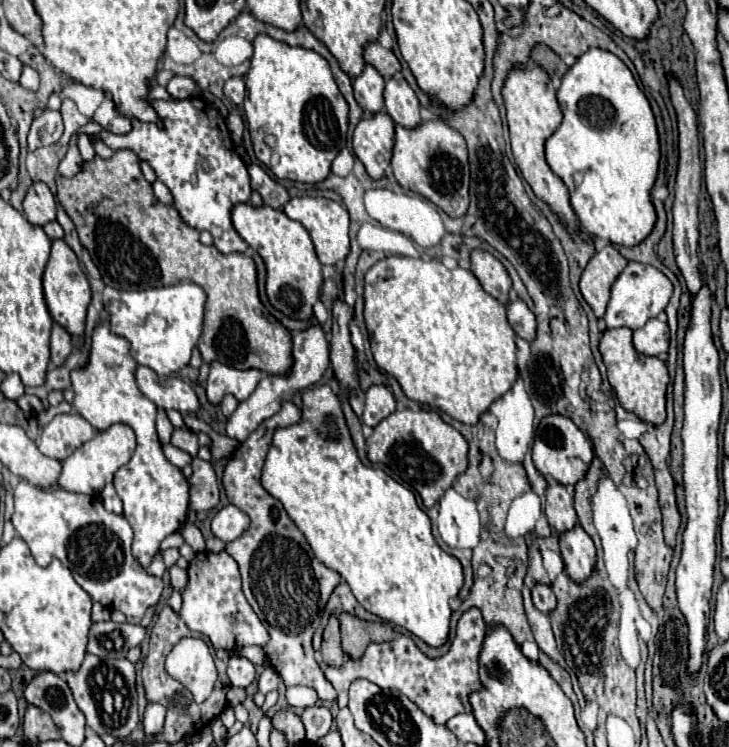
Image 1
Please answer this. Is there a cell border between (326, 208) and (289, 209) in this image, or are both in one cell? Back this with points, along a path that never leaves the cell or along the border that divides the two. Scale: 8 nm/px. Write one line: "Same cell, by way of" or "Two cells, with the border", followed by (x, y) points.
Same cell, by way of (320, 211)

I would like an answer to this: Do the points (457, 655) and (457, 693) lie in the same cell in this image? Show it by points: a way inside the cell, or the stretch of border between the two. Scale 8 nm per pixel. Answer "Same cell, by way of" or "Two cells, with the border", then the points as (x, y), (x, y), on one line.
Same cell, by way of (444, 663)

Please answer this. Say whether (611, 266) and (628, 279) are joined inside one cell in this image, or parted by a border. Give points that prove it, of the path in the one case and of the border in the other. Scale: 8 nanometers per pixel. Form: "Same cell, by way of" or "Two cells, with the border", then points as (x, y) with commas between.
Two cells, with the border (602, 318), (610, 300), (612, 283), (616, 281), (616, 277), (622, 273), (624, 267), (629, 262)

